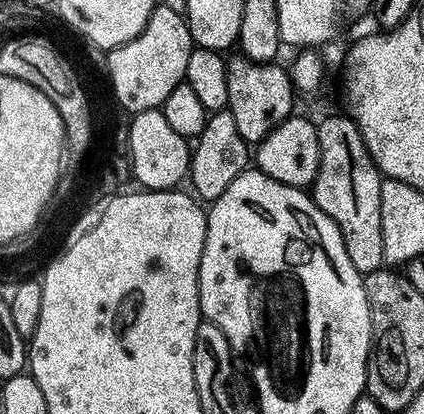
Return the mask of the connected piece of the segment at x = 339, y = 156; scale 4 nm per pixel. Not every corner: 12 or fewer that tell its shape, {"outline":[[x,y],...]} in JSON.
{"outline":[[355,121],[317,123],[311,198],[363,277],[386,266],[378,171]]}

